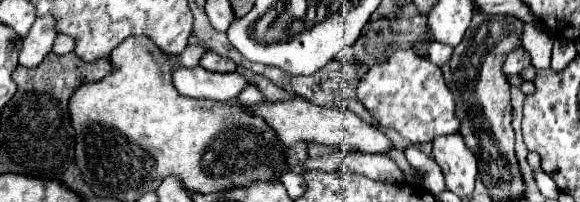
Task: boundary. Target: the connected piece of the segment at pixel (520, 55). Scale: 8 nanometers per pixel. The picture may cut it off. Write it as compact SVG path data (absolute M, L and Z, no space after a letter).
M522 48L512 51L506 57L503 64L503 72L506 76L518 76L522 70L530 66L530 54Z

